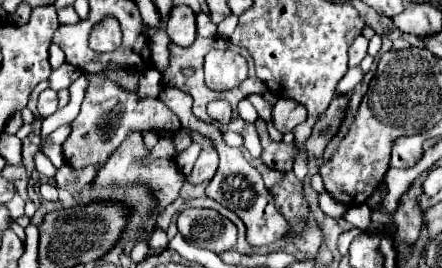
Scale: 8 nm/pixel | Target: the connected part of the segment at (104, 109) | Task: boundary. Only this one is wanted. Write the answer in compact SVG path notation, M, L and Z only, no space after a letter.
M106 67L100 73L84 73L88 79L86 95L82 101L82 109L78 117L72 121L72 133L64 141L64 159L72 167L84 167L88 163L104 163L112 151L116 151L122 141L130 133L144 133L152 129L178 129L178 117L160 101L154 97L138 97L136 91L122 89L116 81L108 77L110 69L122 69L122 67Z

